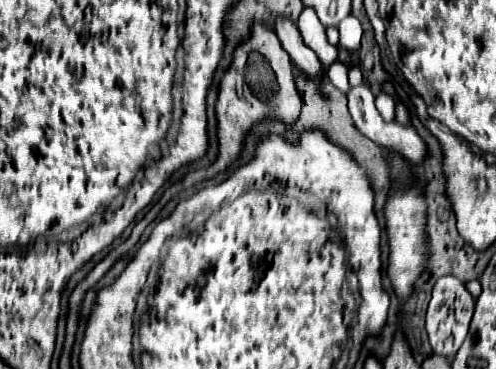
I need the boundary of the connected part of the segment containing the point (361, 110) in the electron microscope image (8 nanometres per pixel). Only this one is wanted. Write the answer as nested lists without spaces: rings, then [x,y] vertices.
[[[360,85],[351,88],[347,94],[347,99],[348,109],[349,112],[351,112],[351,118],[353,118],[355,126],[357,126],[367,138],[371,138],[373,142],[377,142],[377,144],[383,146],[383,148],[395,148],[395,150],[403,152],[413,164],[425,164],[427,154],[429,154],[429,146],[427,146],[427,142],[419,136],[419,132],[413,127],[401,126],[396,121],[391,123],[385,122],[376,109],[376,106],[374,105],[375,97],[367,86]]]

